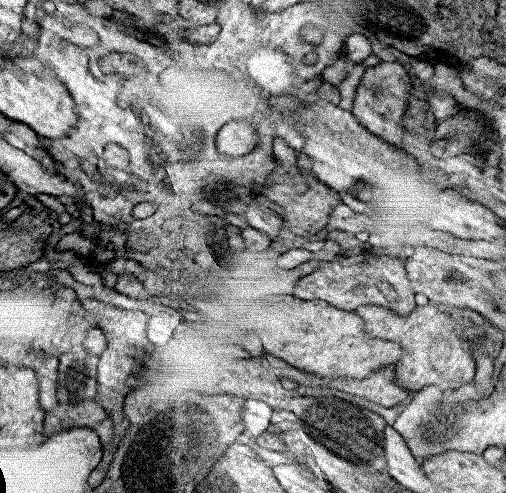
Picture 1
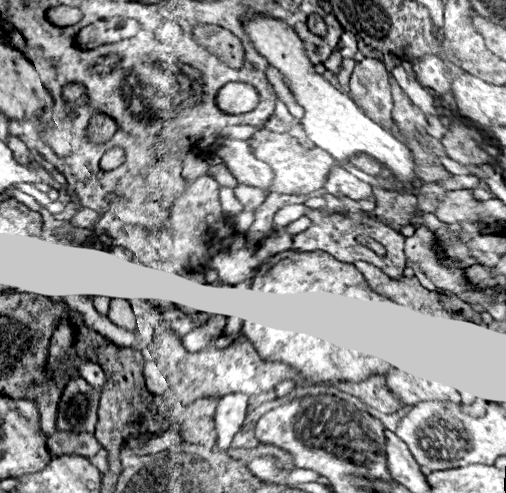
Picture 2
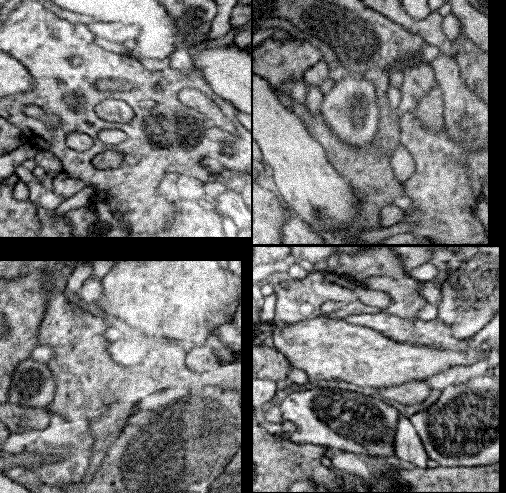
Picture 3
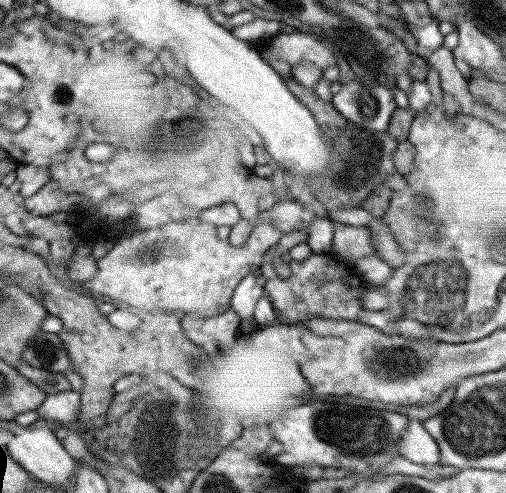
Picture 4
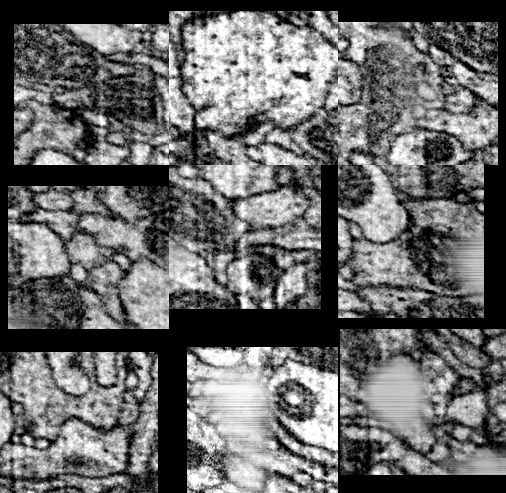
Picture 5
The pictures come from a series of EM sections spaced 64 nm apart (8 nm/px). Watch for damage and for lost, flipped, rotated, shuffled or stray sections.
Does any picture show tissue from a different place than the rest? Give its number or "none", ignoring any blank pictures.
5

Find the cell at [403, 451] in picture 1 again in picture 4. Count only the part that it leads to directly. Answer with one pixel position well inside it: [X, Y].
[418, 446]

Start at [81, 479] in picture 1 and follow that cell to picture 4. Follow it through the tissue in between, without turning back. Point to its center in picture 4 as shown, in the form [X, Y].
[65, 407]

